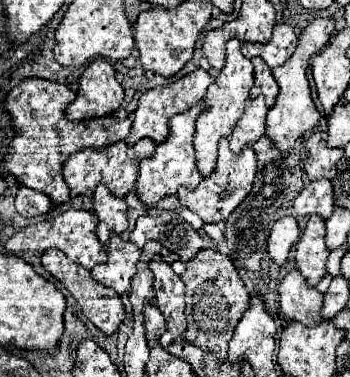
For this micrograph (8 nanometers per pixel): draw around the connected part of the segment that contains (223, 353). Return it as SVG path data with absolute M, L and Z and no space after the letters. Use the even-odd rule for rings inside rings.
M202 249L192 261L186 263L186 271L180 275L180 279L186 287L184 313L188 327L184 339L204 351L210 351L216 361L224 361L228 357L228 343L236 329L236 321L240 321L250 301L250 295L244 289L238 271L226 255L214 249Z

